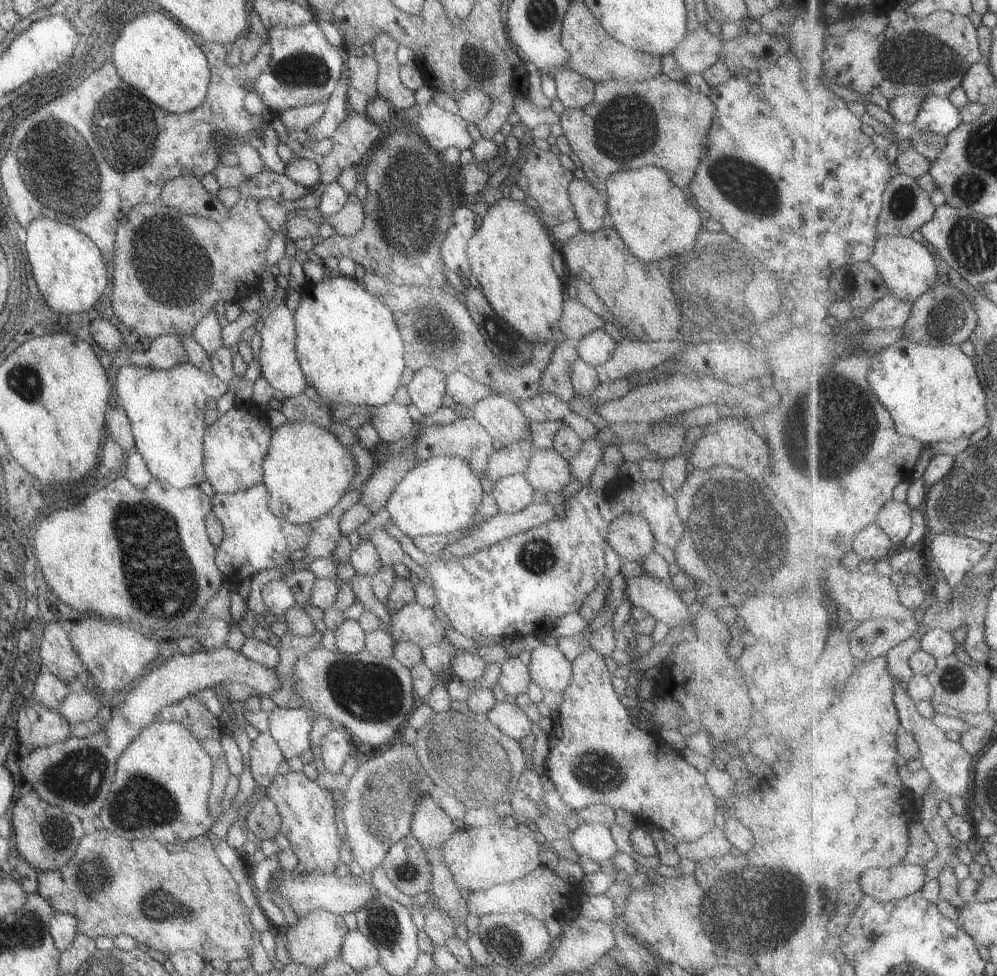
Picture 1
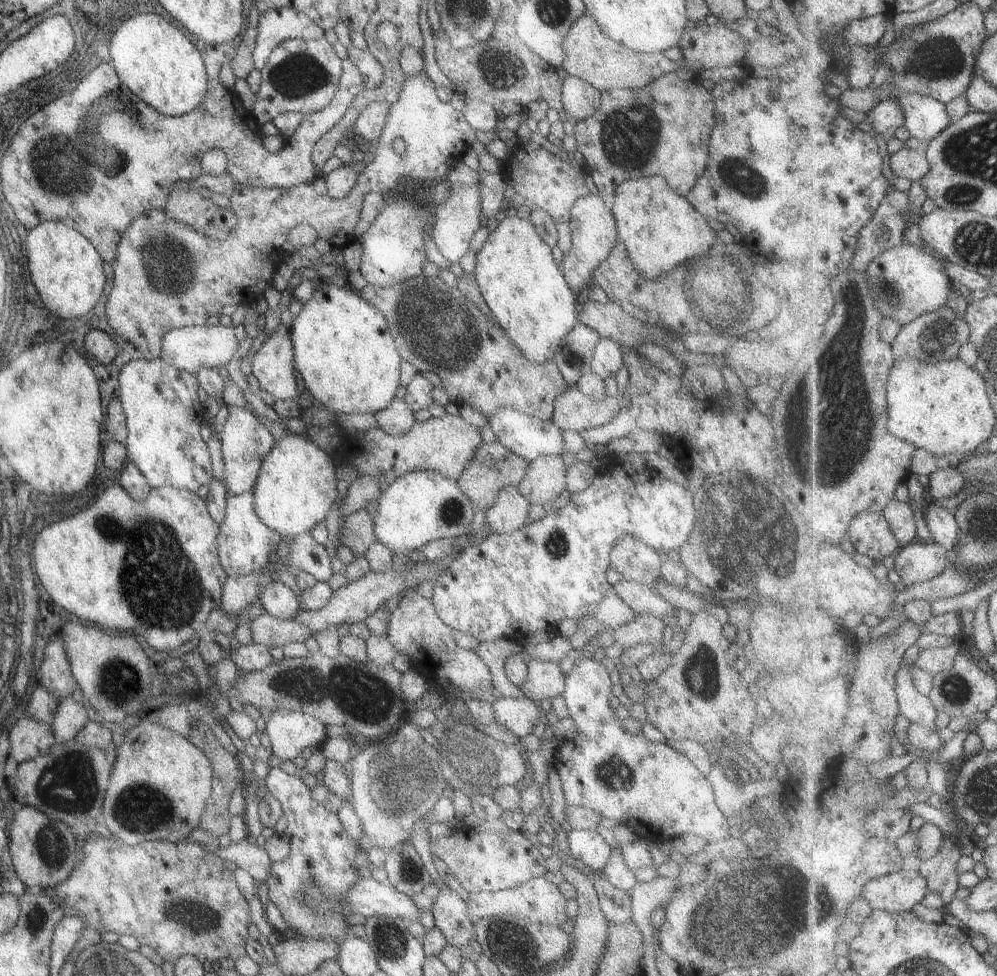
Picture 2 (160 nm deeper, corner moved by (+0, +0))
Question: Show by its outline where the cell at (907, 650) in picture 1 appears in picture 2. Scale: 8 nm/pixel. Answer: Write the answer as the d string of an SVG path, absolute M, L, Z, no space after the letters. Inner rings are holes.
M904 662L896 676L896 691L900 704L900 712L909 721L919 723L930 728L932 731L937 728L937 709L929 696L923 695L915 686L912 677L912 670Z

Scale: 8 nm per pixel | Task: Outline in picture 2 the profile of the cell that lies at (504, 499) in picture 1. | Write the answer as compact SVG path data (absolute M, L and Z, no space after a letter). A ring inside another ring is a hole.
M506 486L497 493L494 503L484 512L488 532L508 535L522 527L529 519L530 504L514 486Z

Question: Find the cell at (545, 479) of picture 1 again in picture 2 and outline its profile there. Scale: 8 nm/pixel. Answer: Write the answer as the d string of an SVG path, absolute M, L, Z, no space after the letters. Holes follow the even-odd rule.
M536 456L528 461L524 475L514 487L530 506L543 506L564 490L566 467L560 456Z

